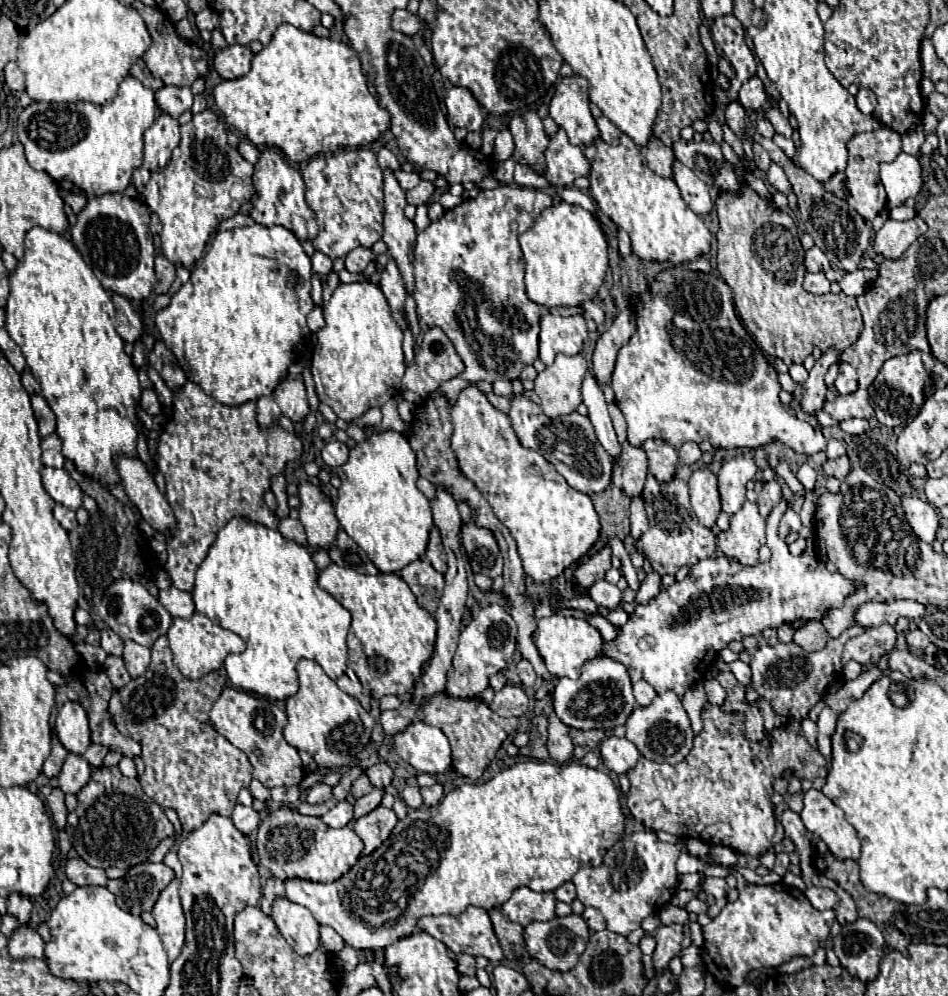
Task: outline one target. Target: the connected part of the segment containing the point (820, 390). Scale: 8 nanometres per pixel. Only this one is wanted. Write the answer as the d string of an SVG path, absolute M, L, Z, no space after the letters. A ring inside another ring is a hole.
M825 351L821 359L815 363L815 367L809 373L809 379L803 385L803 397L801 397L801 409L809 415L815 415L823 403L825 403L825 393L827 385L823 381L829 365L839 361L839 351Z

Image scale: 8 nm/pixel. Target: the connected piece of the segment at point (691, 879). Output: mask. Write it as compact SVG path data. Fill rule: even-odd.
M693 873L693 875L679 875L679 881L677 881L677 887L679 889L691 889L691 891L697 891L699 889L699 883L703 881L703 873Z

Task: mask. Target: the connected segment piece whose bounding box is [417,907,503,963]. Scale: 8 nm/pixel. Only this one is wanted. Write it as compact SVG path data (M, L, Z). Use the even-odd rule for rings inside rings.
M469 907L467 911L463 911L461 915L439 915L439 917L421 917L419 919L419 929L423 929L425 933L429 933L431 937L443 941L455 955L457 953L467 953L473 957L487 957L489 961L497 963L503 959L503 949L493 933L493 925L489 919L489 913L485 909L479 907Z

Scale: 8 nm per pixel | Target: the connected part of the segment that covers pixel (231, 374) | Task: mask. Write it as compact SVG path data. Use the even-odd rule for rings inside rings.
M251 225L251 227L239 227L239 229L231 229L231 231L219 231L211 243L209 249L205 253L205 257L193 267L191 271L191 279L171 297L169 307L165 307L163 311L157 313L155 323L157 329L165 341L165 345L175 353L181 369L187 373L189 381L197 383L209 397L217 399L223 405L243 405L247 401L257 401L263 395L271 395L277 387L277 383L287 375L289 365L295 361L295 353L297 347L301 345L301 341L305 337L309 337L309 327L307 327L307 313L313 309L313 299L311 299L311 259L305 255L299 239L285 227L281 225L273 225L273 227L263 227L263 225Z

